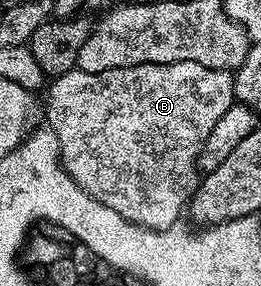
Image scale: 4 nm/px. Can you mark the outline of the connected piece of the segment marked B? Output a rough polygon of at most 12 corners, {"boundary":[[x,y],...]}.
{"boundary":[[198,62],[47,85],[60,163],[155,232],[236,100]]}

